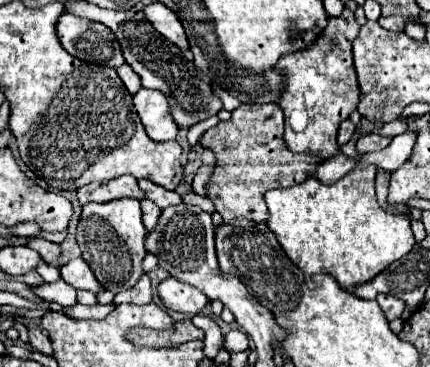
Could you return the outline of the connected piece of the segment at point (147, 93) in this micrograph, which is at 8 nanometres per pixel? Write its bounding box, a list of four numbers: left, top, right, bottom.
[134,89,178,141]

